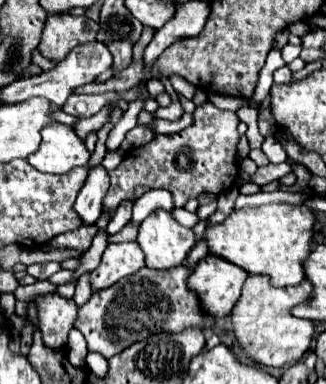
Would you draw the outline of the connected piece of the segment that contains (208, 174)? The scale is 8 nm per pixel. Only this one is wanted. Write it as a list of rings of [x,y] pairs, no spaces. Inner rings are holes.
[[[205,102],[203,106],[197,106],[193,116],[195,122],[179,134],[157,134],[149,144],[139,146],[139,150],[133,148],[125,154],[123,162],[109,172],[111,186],[103,198],[103,212],[113,216],[121,202],[135,202],[153,188],[169,190],[173,194],[173,204],[181,208],[187,200],[197,198],[203,192],[221,194],[235,184],[235,176],[239,172],[235,162],[235,150],[239,142],[237,114],[219,110],[211,102]]]

